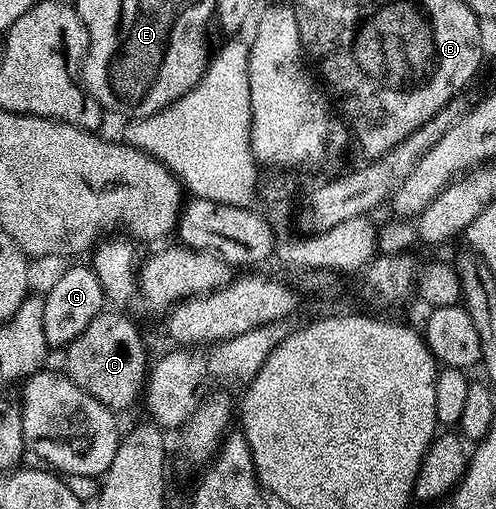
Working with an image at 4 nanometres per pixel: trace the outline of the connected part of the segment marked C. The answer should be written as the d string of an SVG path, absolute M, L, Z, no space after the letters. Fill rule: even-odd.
M123 311L99 312L94 322L90 322L90 326L86 326L86 330L82 330L82 334L78 334L78 338L74 338L74 342L70 342L66 349L68 379L113 410L128 408L135 400L137 403L146 388L150 373L148 348L144 345L135 322L120 312Z

